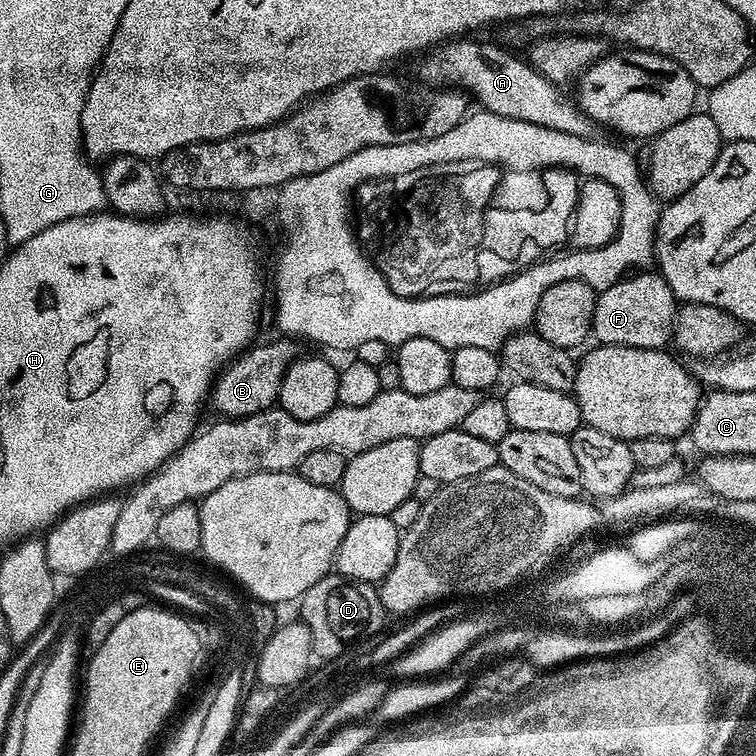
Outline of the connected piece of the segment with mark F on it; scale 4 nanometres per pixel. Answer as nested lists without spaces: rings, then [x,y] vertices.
[[[655,271],[652,272],[644,272],[641,276],[629,275],[627,278],[621,278],[597,295],[591,335],[593,337],[597,336],[597,341],[600,344],[617,344],[627,348],[658,348],[664,350],[669,347],[667,344],[671,345],[673,343],[678,301],[663,276]]]

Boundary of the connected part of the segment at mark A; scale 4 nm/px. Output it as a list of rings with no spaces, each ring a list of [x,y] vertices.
[[[456,38],[429,51],[423,57],[424,65],[420,68],[421,74],[429,80],[425,81],[432,86],[459,86],[467,90],[474,100],[476,95],[480,103],[477,105],[485,112],[509,116],[512,120],[525,120],[534,126],[574,134],[584,140],[593,139],[597,135],[596,121],[583,112],[569,93],[569,97],[564,93],[565,89],[561,85],[546,79],[527,59],[520,57],[519,60],[492,44],[479,44],[472,39],[476,38]]]

